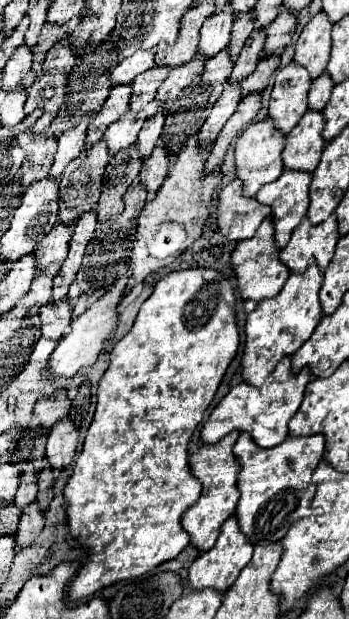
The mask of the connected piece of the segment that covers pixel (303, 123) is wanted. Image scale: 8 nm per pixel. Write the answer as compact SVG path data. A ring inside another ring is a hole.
M320 111L304 113L298 125L286 135L286 145L282 151L284 169L314 173L324 149L322 127L324 127L324 117Z

